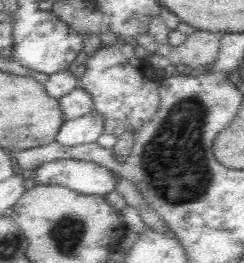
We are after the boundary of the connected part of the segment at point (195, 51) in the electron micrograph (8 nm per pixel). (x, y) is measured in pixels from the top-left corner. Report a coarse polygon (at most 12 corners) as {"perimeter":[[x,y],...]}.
{"perimeter":[[197,30],[184,44],[156,41],[173,67],[202,69],[221,34]]}

